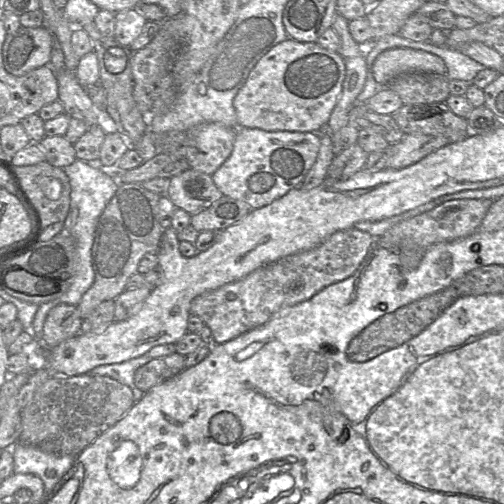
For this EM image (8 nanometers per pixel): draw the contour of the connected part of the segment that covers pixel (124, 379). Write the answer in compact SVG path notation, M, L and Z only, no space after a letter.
M148 352L140 357L133 358L128 361L115 364L100 365L92 369L89 373L90 375L107 376L113 378L122 384L128 386L134 396L135 402L140 400L144 393L139 388L136 387L134 382L135 371L141 366L147 364L152 360L152 357Z

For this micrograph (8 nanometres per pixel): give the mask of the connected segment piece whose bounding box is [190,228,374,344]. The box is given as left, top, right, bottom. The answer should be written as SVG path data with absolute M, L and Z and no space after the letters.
M355 228L337 231L311 250L288 255L256 269L240 280L204 292L192 300L191 314L199 316L211 329L215 344L225 343L249 330L262 326L281 308L309 300L323 288L351 276L367 258L373 242L374 238L370 234Z

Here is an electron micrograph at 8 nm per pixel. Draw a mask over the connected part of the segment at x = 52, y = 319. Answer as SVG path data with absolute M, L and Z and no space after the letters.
M69 304L55 306L45 319L42 343L47 348L53 348L62 341L78 335L82 322L77 306Z

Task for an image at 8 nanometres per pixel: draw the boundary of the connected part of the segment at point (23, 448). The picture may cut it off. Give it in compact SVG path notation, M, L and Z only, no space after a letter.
M20 442L12 447L13 473L33 474L40 477L45 493L50 493L62 477L71 469L76 456L55 456Z

